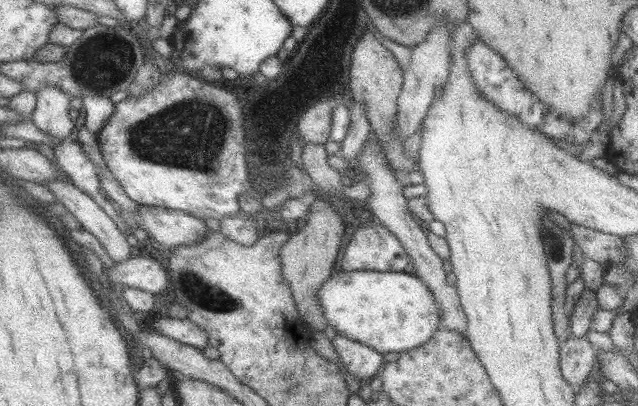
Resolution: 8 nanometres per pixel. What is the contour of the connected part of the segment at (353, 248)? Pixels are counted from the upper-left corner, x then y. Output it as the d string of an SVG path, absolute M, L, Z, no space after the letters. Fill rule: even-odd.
M380 223L358 226L341 260L344 271L403 272L406 265L409 259L400 242Z

